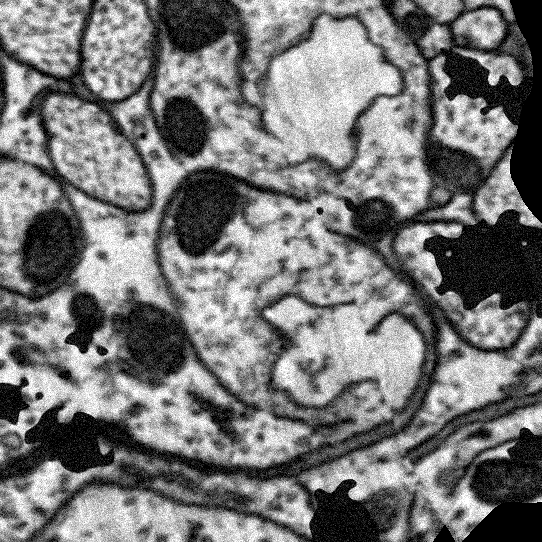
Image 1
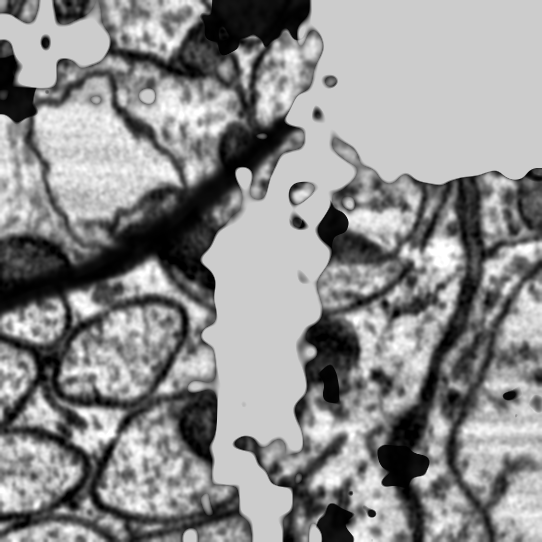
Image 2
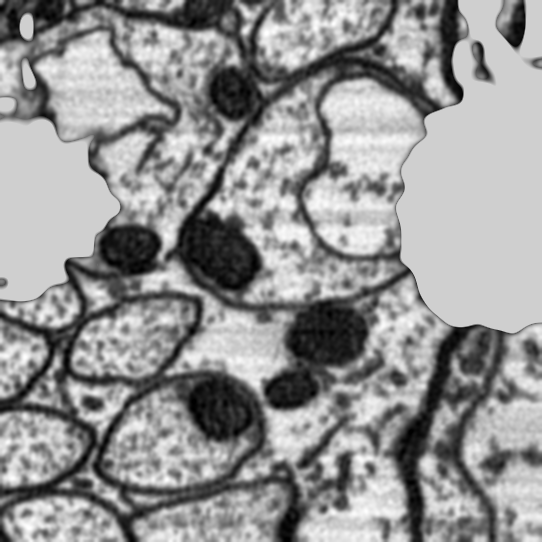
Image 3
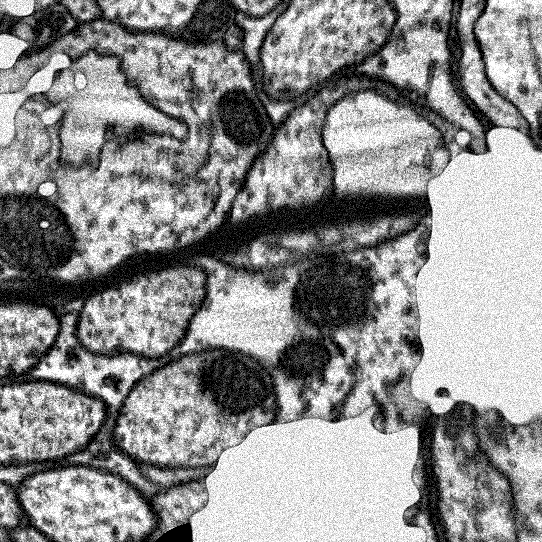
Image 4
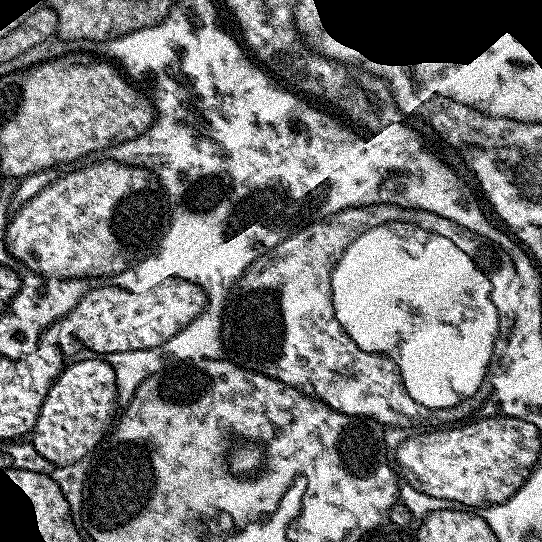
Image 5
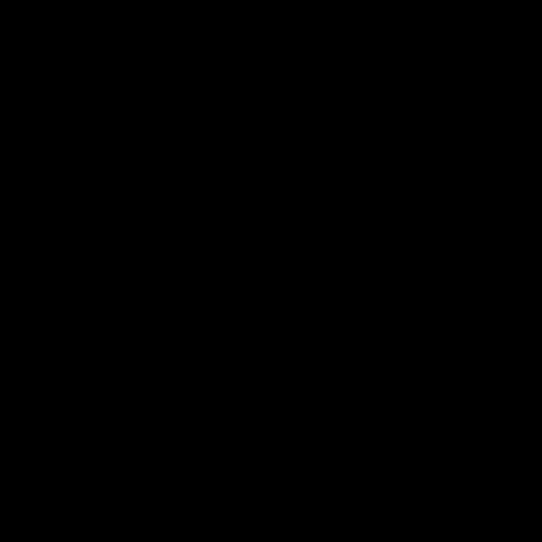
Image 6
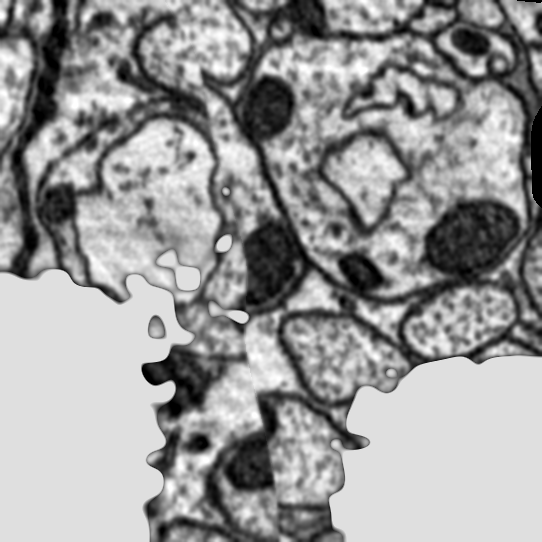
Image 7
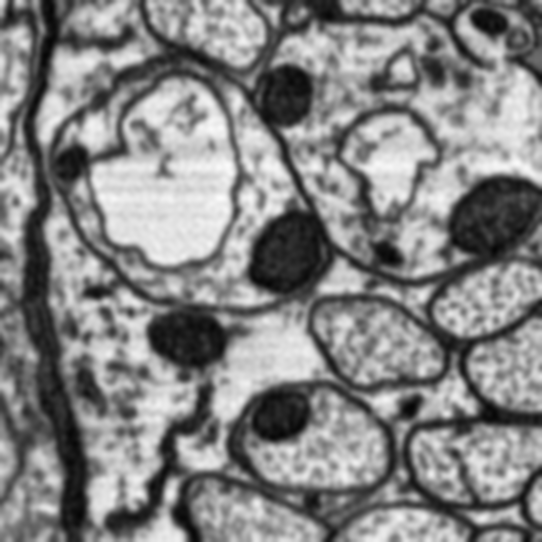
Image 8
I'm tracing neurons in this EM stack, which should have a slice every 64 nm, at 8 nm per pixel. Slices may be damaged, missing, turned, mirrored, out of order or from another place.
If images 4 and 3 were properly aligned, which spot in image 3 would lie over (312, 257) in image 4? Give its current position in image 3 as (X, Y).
(313, 304)

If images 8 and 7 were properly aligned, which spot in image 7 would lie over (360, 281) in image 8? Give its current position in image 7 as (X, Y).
(328, 296)

